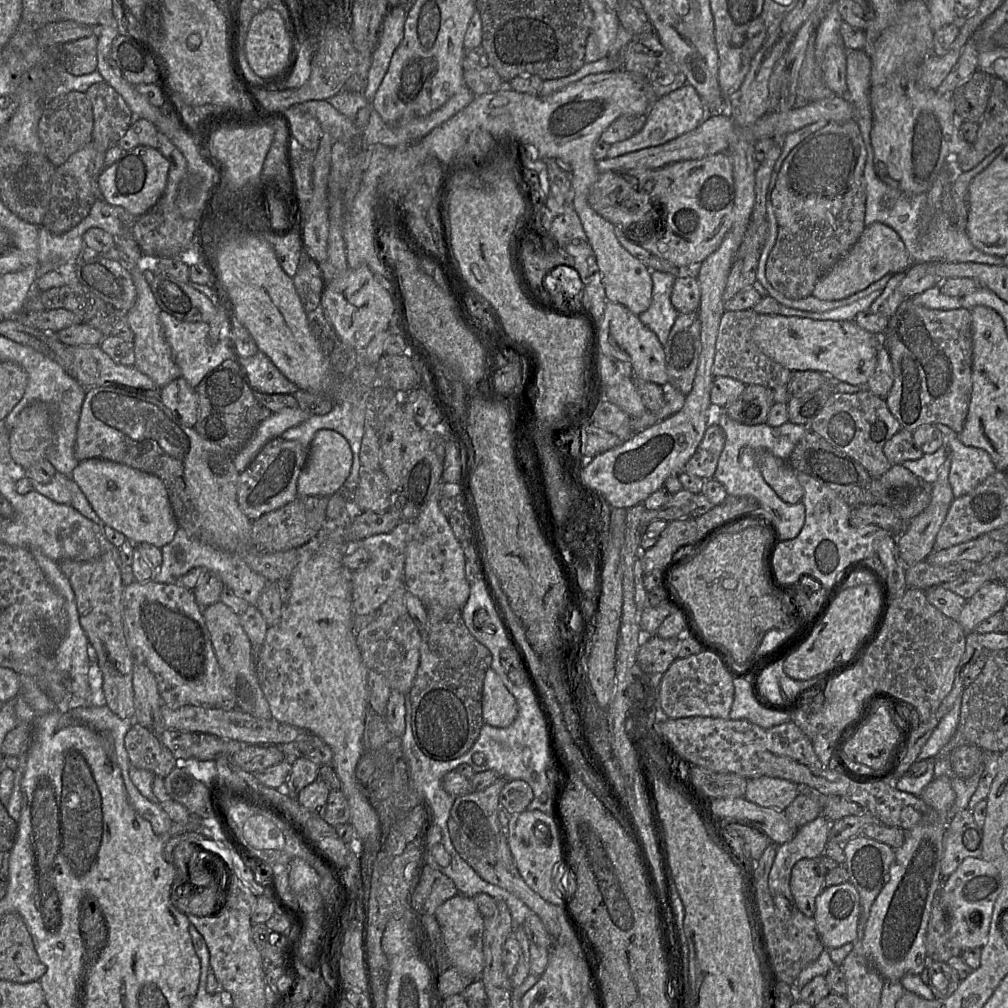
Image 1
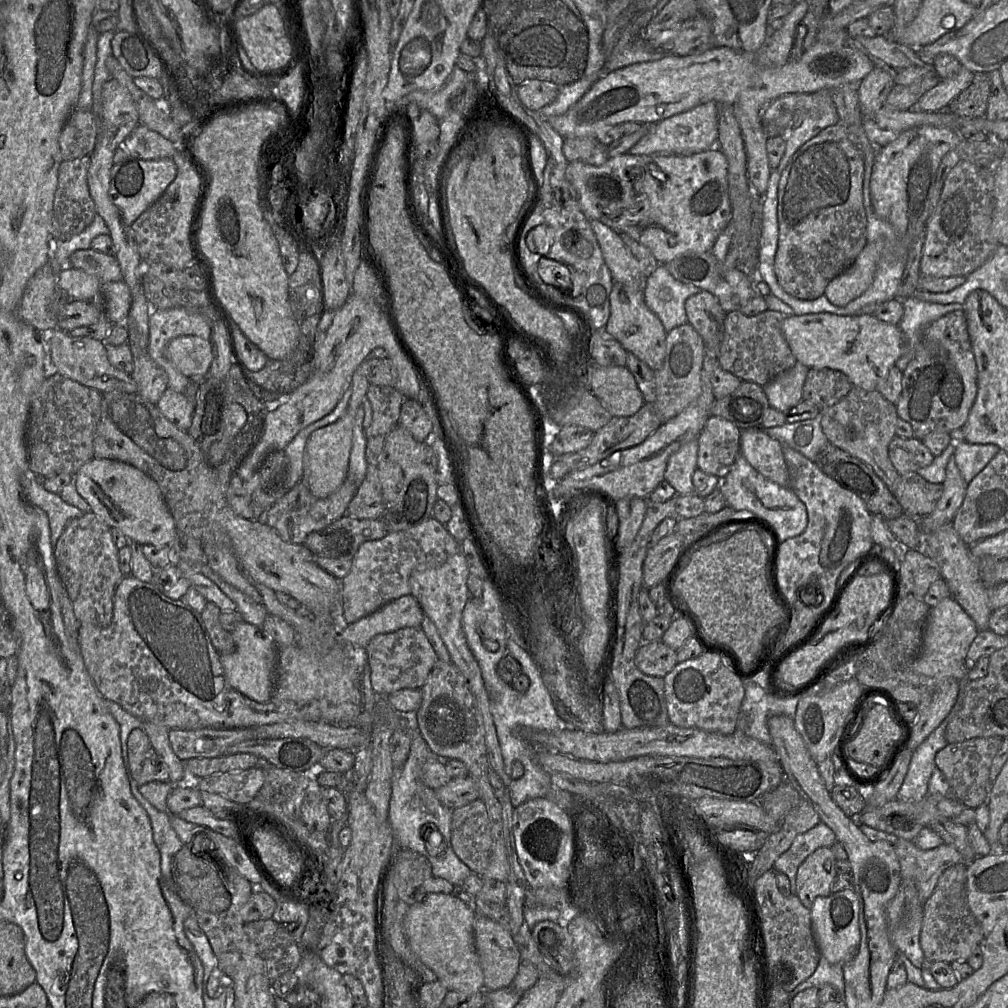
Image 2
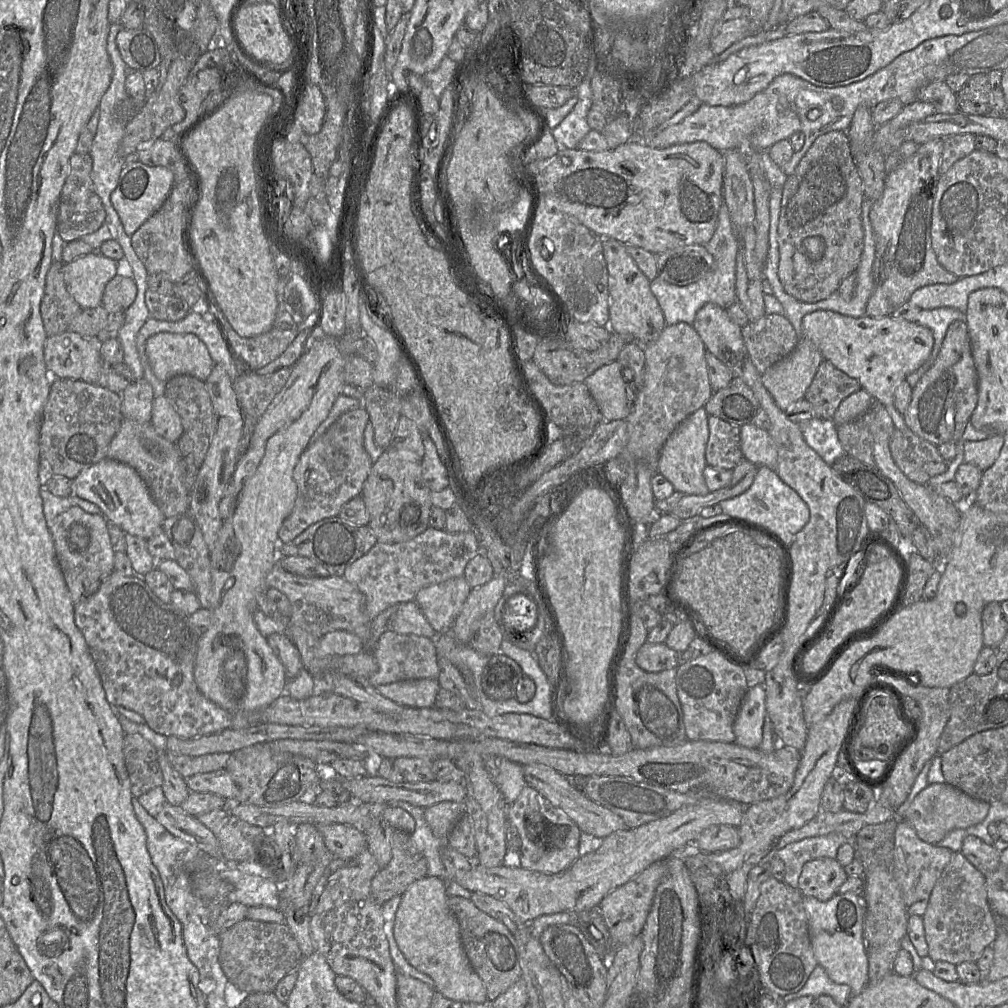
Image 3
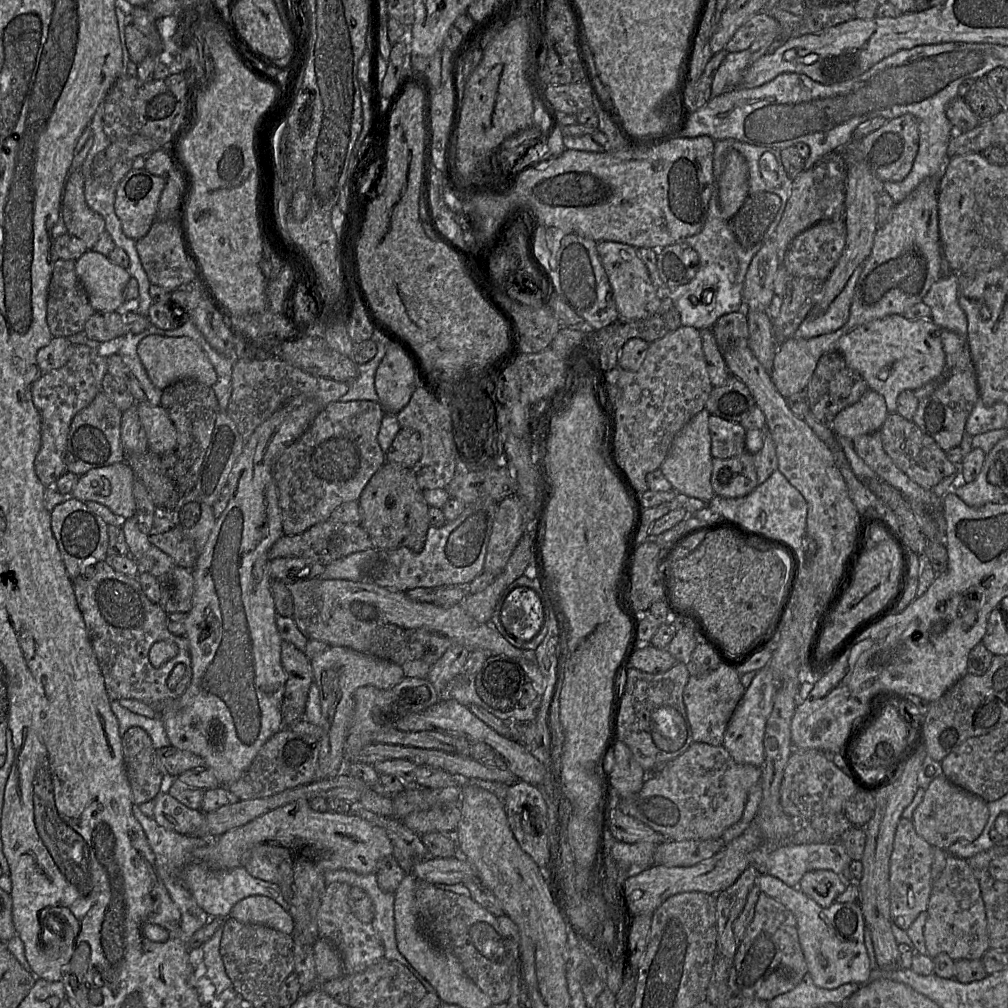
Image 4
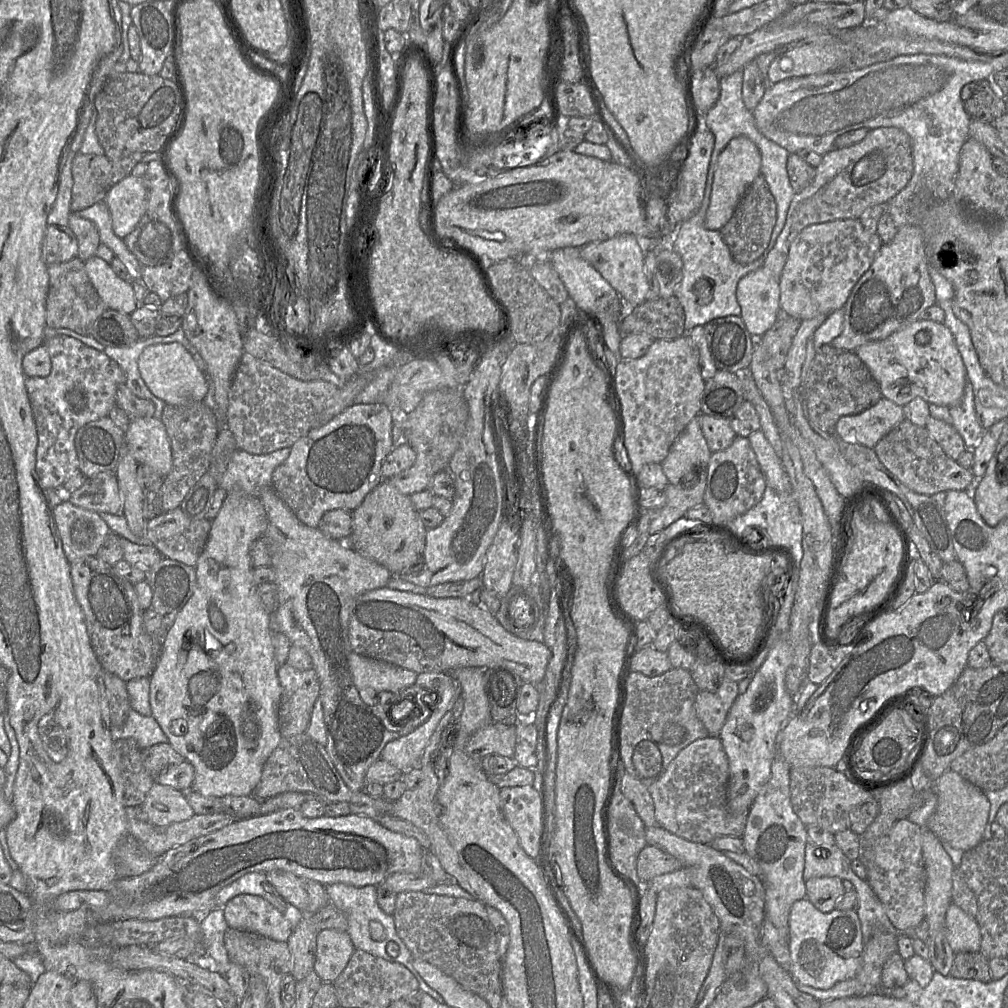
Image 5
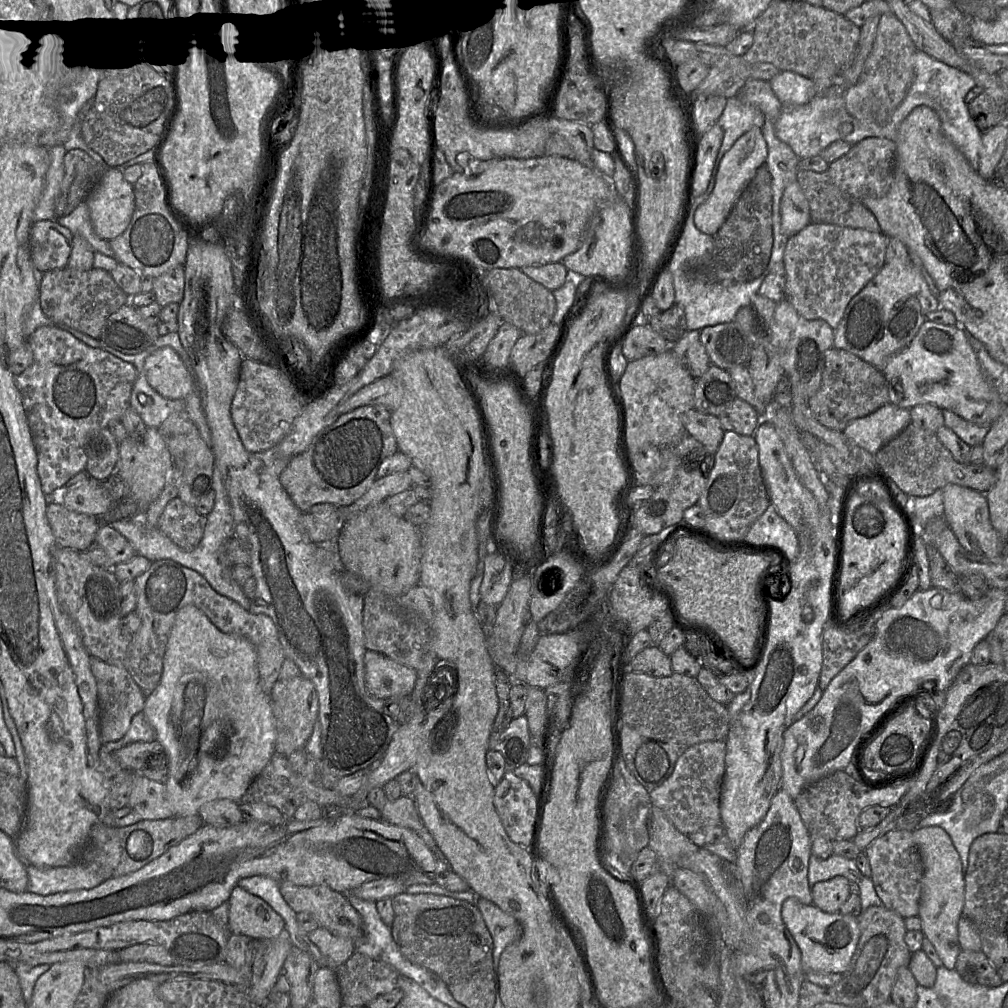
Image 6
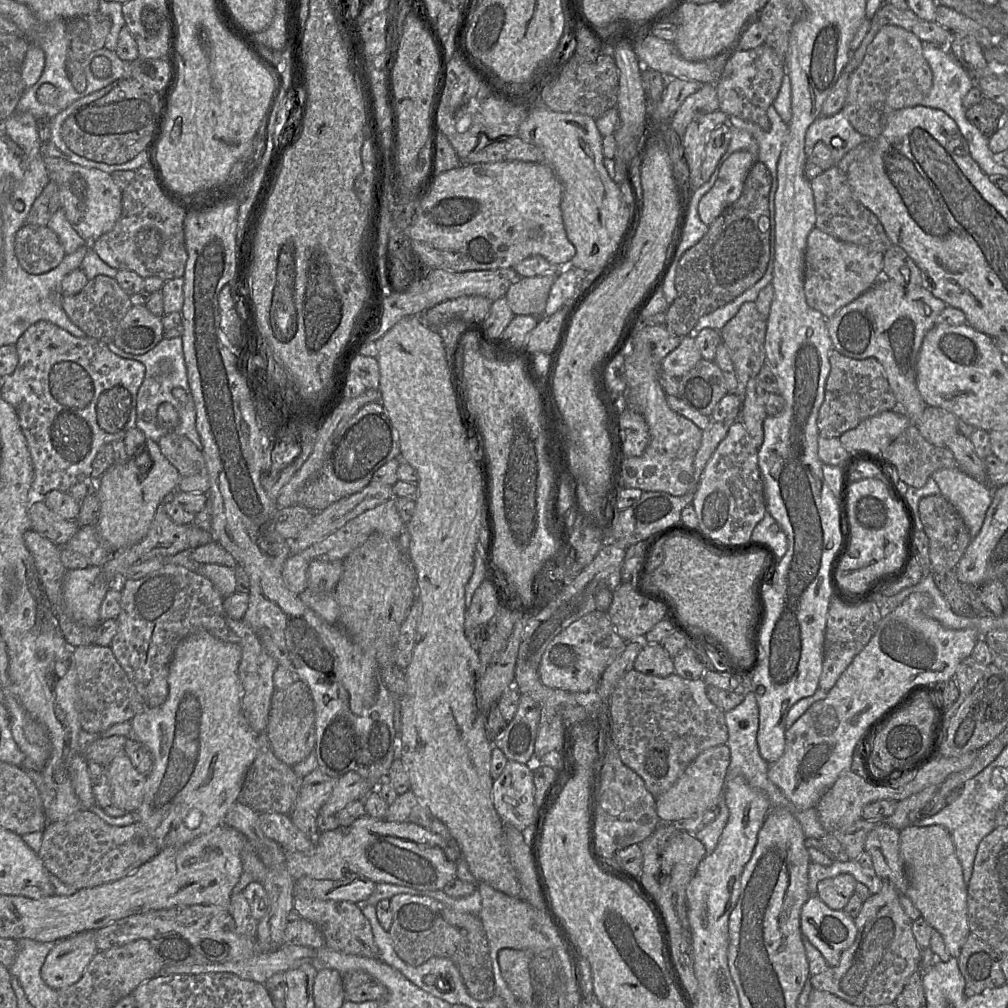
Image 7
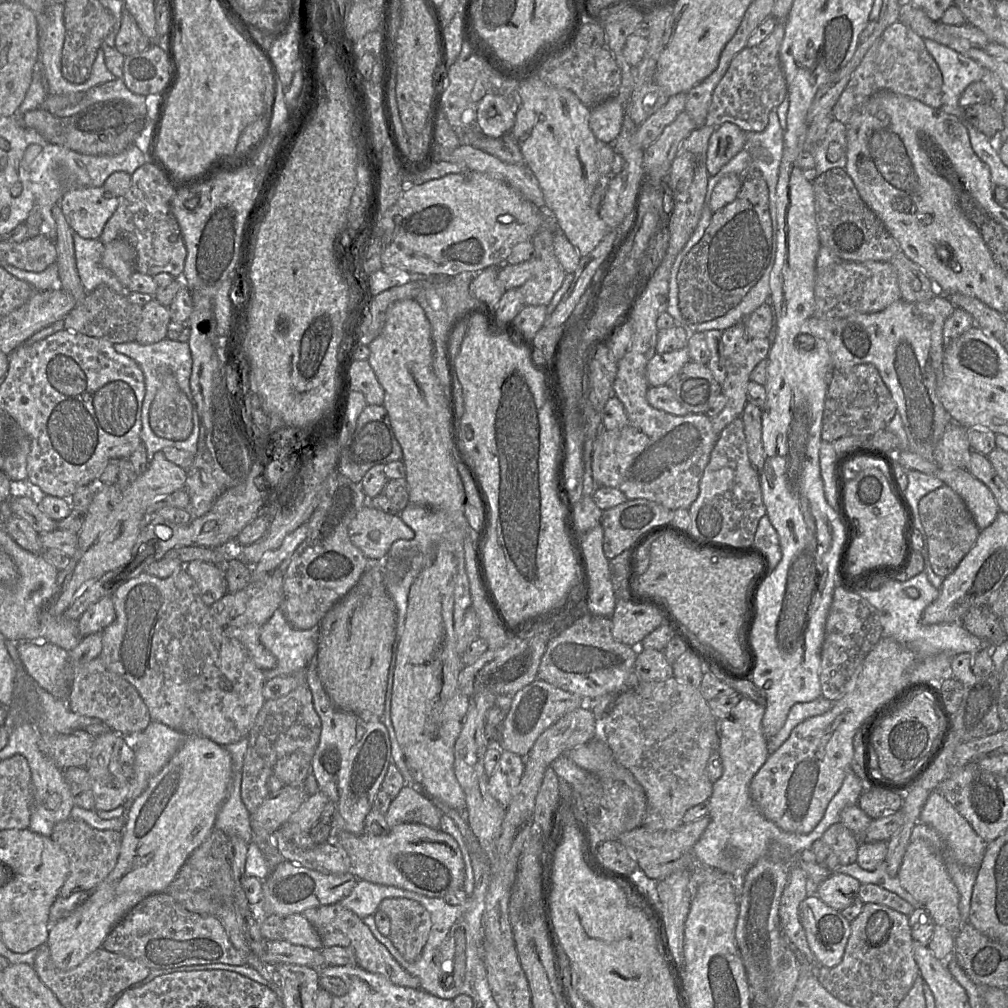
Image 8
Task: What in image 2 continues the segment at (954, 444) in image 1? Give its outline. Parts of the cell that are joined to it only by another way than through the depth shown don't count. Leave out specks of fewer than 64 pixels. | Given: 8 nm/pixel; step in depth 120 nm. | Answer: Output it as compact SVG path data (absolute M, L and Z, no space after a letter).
M966 441L955 443L954 457L961 476L967 484L978 475L999 452L994 444L972 444Z

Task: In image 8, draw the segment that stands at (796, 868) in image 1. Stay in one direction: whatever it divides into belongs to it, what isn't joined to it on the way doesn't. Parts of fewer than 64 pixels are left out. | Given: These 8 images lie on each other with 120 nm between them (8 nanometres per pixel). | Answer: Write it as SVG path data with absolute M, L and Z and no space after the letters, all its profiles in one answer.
M832 873L819 884L816 895L829 907L842 911L858 896L861 883L843 873Z

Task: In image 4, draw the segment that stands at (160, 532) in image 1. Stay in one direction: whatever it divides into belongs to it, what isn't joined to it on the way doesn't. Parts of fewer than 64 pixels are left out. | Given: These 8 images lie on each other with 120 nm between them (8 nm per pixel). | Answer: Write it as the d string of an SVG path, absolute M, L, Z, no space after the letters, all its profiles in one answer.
M125 462L93 468L79 477L72 494L82 502L95 501L107 506L114 514L125 519L134 515L133 496L135 481L133 469Z

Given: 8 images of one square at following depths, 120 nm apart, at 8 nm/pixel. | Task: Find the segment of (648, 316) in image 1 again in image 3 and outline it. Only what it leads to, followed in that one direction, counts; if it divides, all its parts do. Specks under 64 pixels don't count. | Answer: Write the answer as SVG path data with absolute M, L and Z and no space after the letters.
M724 202L719 209L715 232L710 241L703 246L715 259L714 270L709 272L705 277L687 286L671 284L659 275L650 282L650 289L663 311L666 325L674 325L679 322L692 325L696 313L706 303L715 303L727 309L737 301L736 254L739 249L739 237Z

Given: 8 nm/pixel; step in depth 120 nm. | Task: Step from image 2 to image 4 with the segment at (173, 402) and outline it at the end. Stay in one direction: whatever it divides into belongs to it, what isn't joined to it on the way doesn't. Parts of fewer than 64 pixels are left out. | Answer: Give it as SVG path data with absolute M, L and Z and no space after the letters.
M146 399L137 403L137 412L146 434L148 449L160 456L175 451L177 432L166 410L161 405L152 405Z

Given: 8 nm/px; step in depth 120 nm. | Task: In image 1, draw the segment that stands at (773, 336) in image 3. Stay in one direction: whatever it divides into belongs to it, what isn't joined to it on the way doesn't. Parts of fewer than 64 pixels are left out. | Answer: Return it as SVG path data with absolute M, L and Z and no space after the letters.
M752 309L724 312L717 335L713 376L726 376L745 385L757 384L771 389L786 386L791 371L766 356L753 340L757 317L758 314Z

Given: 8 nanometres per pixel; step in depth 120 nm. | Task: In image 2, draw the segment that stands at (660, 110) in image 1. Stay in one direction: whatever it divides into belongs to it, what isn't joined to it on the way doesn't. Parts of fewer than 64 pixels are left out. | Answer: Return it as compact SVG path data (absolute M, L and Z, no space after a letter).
M707 102L650 126L649 132L628 153L632 155L657 156L691 155L718 147L718 134L717 104Z

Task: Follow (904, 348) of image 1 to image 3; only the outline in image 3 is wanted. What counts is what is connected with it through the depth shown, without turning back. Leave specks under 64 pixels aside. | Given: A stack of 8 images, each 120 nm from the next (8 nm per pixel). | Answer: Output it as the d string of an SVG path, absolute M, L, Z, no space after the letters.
M956 320L948 326L936 360L912 388L911 401L902 416L914 434L938 446L961 439L976 405L977 372L967 325Z

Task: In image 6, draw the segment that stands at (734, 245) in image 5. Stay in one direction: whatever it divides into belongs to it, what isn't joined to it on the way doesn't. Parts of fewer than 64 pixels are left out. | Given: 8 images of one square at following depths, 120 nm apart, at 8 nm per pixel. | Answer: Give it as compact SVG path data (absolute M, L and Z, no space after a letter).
M765 165L759 167L752 180L747 184L737 202L732 207L726 220L714 236L714 249L709 260L704 263L698 273L709 280L724 285L744 283L755 280L765 271L773 244L772 234L772 195L771 175Z

